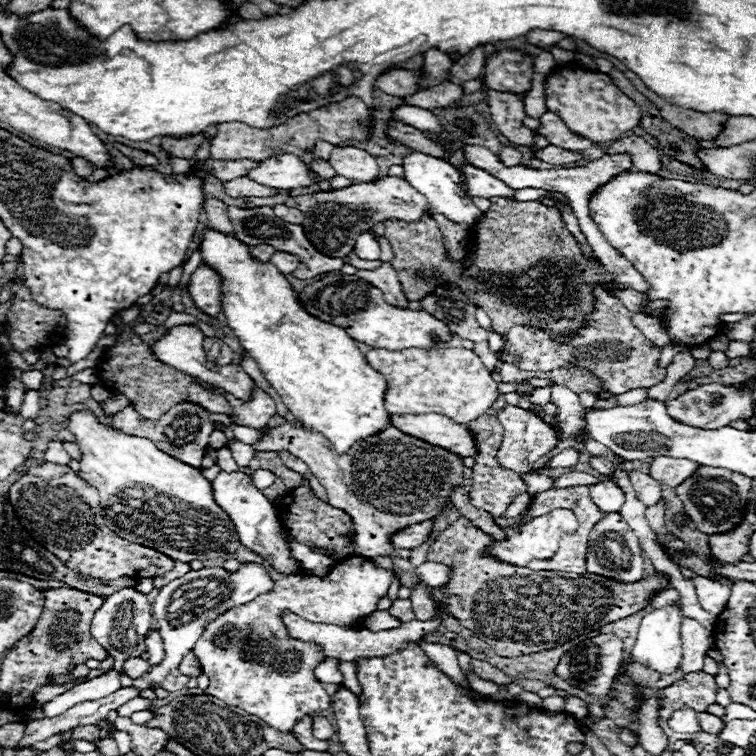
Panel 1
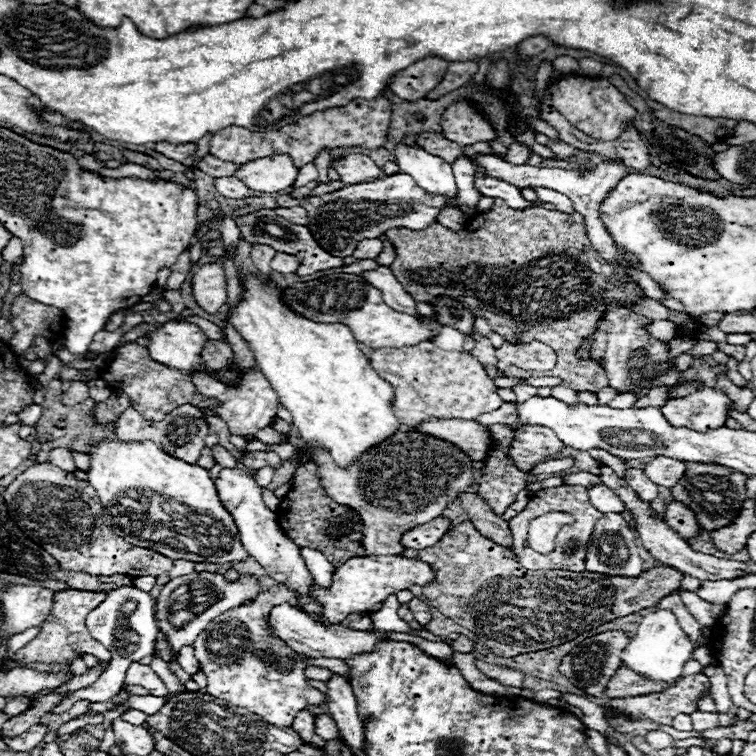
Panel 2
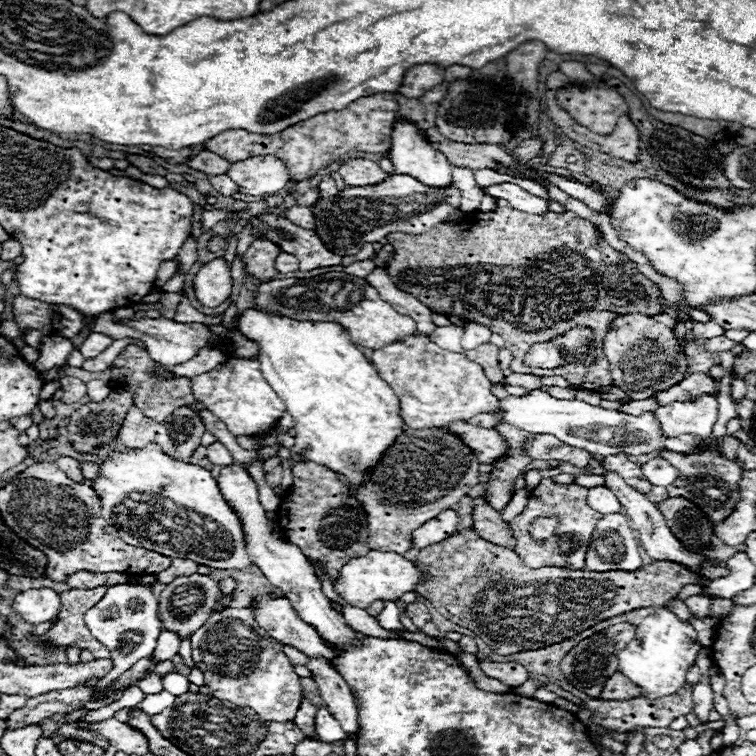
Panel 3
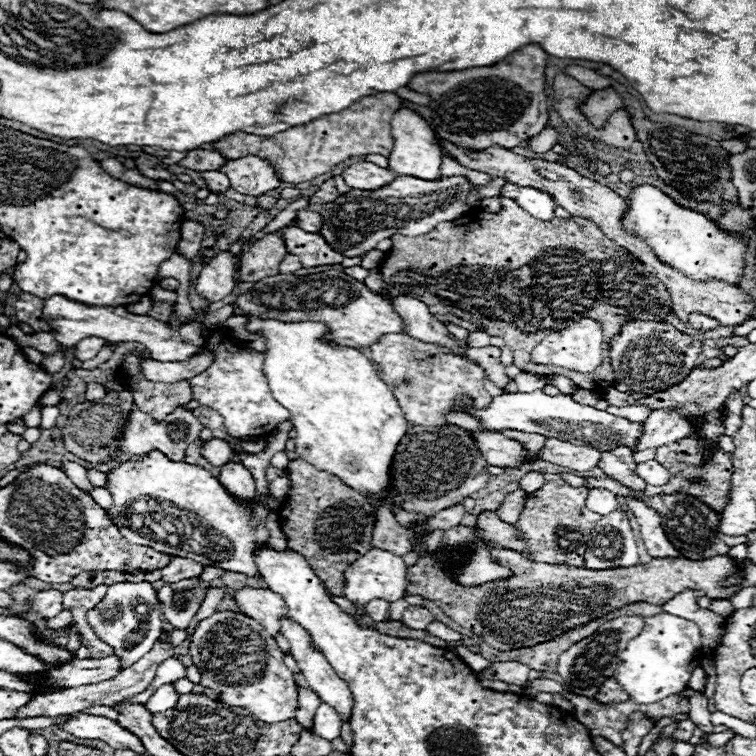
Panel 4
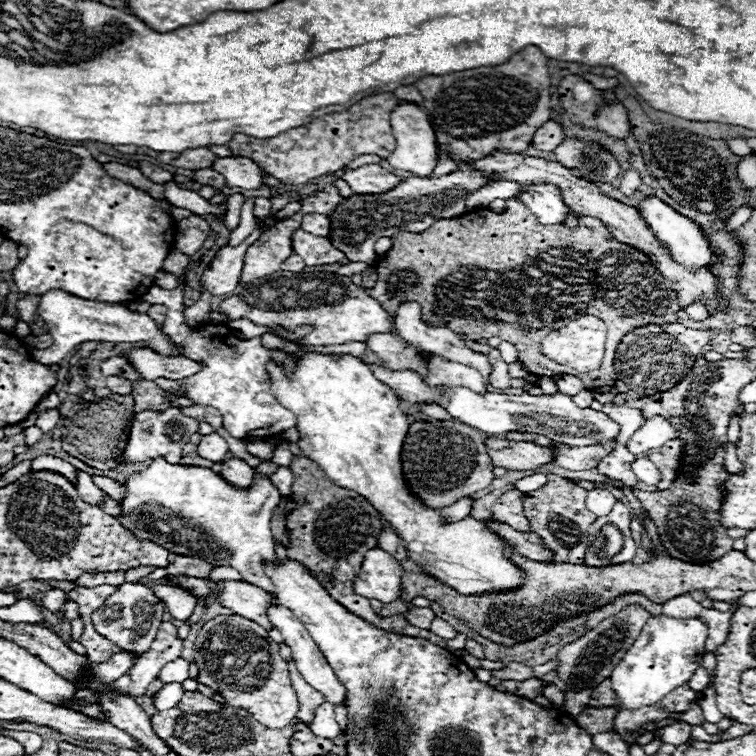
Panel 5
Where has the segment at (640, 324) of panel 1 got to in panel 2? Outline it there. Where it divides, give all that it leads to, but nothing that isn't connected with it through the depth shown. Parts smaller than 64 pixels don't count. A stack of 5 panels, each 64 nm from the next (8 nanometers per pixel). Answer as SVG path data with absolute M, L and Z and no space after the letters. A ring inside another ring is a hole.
M652 320L646 325L646 330L655 339L669 342L674 338L676 325L669 320Z

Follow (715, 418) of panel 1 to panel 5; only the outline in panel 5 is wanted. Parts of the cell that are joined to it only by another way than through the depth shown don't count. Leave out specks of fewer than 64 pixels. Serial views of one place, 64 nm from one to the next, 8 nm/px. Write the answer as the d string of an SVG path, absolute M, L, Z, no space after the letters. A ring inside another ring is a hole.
M654 416L646 420L646 424L632 434L632 438L628 440L628 450L632 454L642 454L650 448L664 446L668 440L674 440L676 434L678 430L666 418Z

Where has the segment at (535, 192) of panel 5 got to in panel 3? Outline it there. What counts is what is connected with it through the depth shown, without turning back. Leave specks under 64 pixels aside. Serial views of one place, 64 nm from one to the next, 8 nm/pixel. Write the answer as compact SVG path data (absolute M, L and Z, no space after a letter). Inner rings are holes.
M502 182L502 184L494 184L494 186L486 186L482 188L484 194L492 196L492 198L504 198L510 202L512 208L522 210L522 212L530 212L530 214L544 214L548 210L548 202L532 196L530 192L522 190L520 186L512 184L512 182Z

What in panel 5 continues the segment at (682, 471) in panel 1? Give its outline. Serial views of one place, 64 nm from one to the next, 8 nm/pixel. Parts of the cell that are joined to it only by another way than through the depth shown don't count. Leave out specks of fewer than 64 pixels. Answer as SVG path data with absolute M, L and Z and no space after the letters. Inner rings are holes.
M642 458L642 460L632 462L632 472L636 474L638 480L642 480L642 482L646 482L646 484L654 484L654 486L656 486L656 484L662 480L662 472L660 472L658 466L656 466L652 460L648 460L648 458Z

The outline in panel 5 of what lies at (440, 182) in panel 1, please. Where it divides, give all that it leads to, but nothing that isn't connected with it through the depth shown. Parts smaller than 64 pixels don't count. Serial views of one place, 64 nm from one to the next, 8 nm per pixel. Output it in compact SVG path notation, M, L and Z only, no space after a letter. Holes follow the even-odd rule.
M412 102L398 104L392 110L390 126L392 126L392 134L396 140L396 150L388 156L386 162L396 170L404 170L404 172L410 172L414 176L422 176L422 178L432 176L432 172L438 164L438 144L436 144L434 130L432 130L426 114L422 112L422 108L418 104L412 104Z

